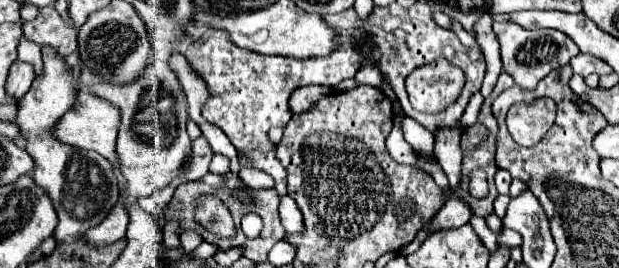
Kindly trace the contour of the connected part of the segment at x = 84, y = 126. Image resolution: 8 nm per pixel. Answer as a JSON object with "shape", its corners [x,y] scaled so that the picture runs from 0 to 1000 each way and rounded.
{"shape":[[[128,340],[118,407],[111,407],[111,422],[105,422],[89,459],[86,504],[105,541],[118,541],[124,556],[141,556],[141,563],[157,563],[179,616],[189,623],[189,571],[183,571],[186,519],[189,519],[189,451],[192,451],[192,407],[186,392],[176,392],[170,369],[160,369],[150,347]]]}

